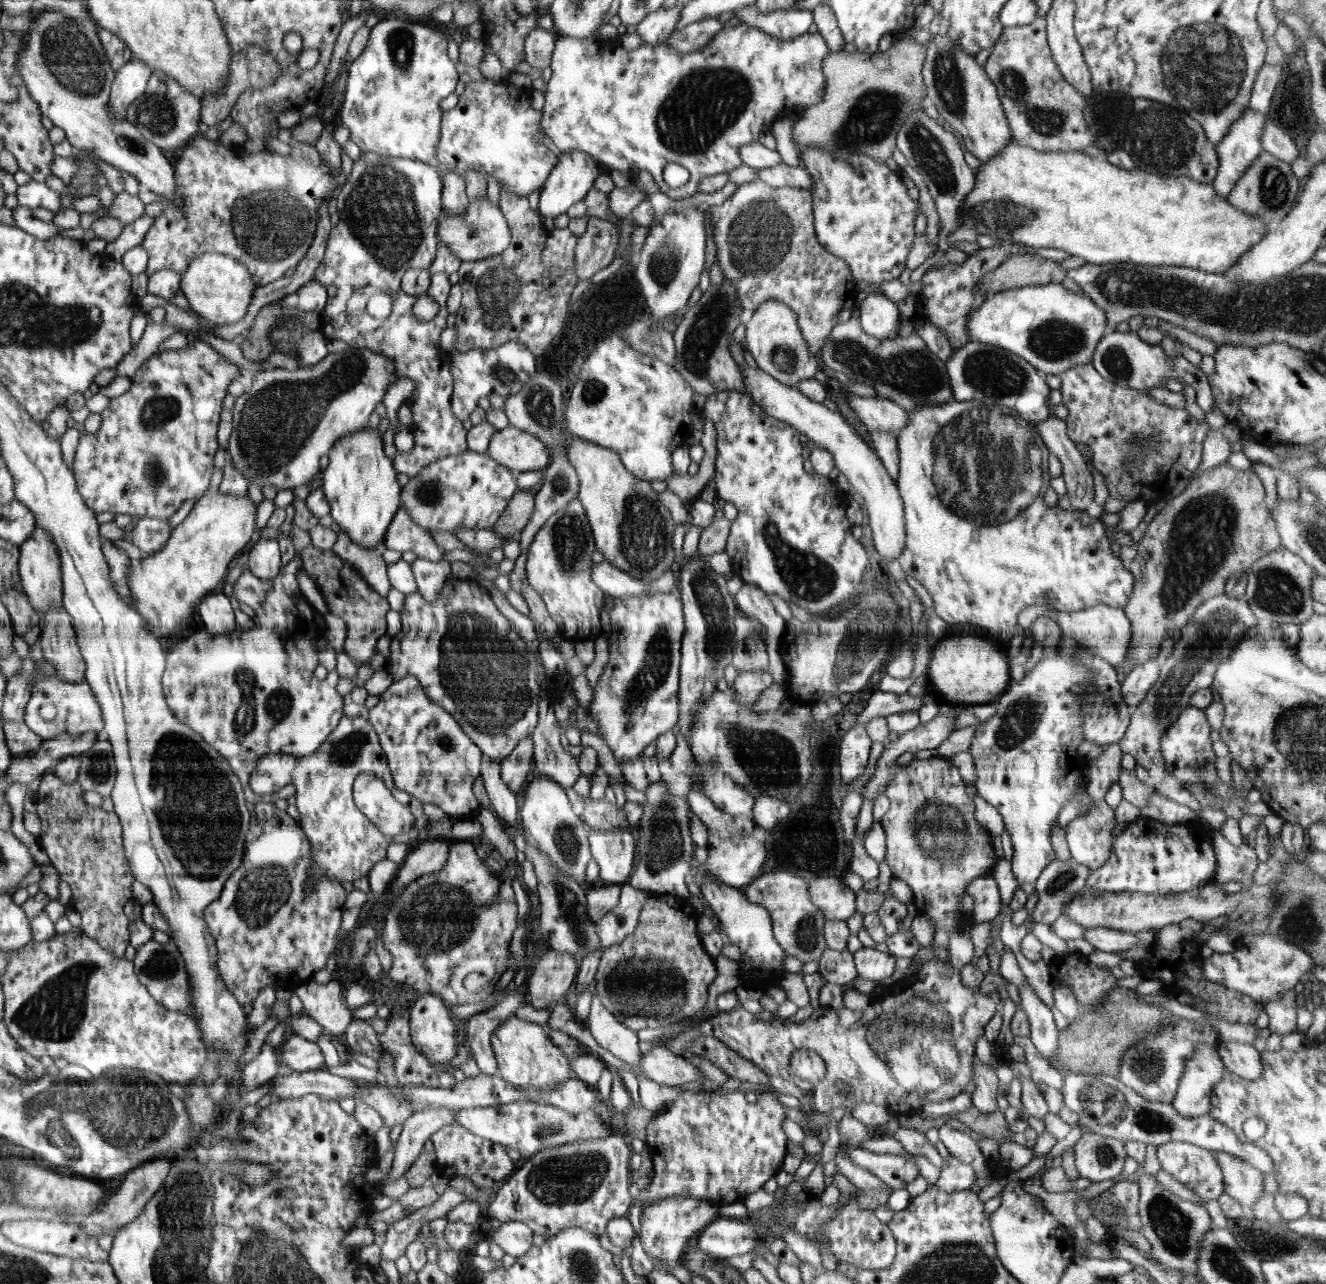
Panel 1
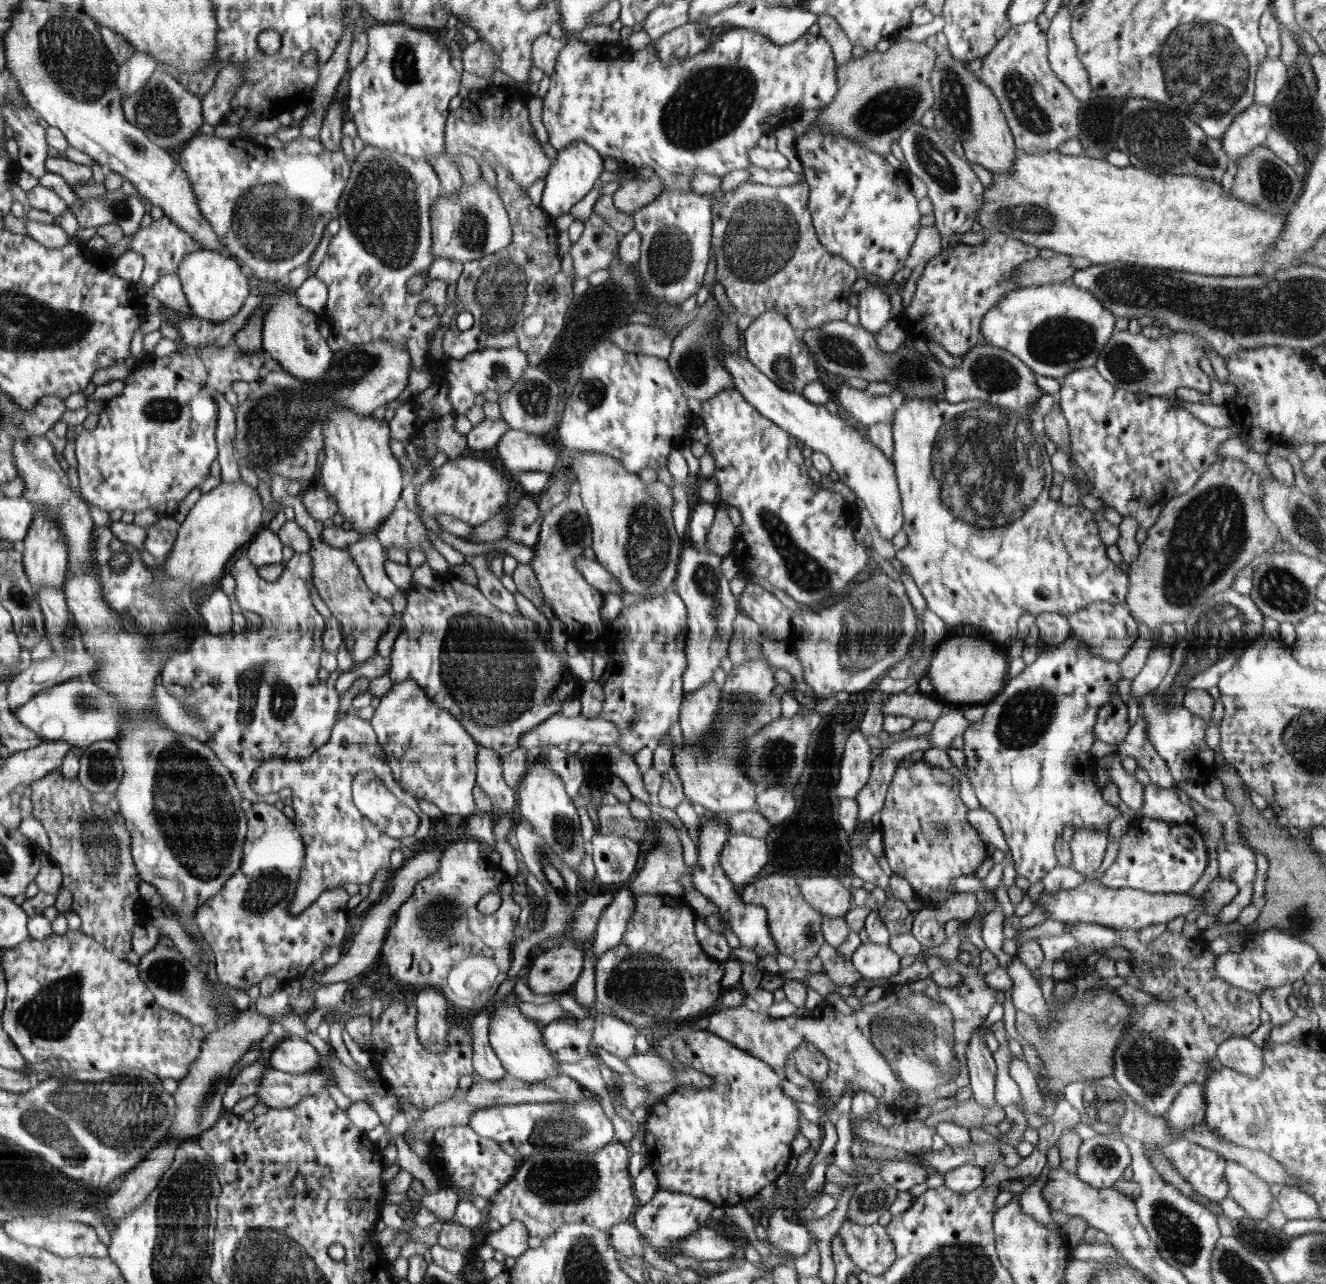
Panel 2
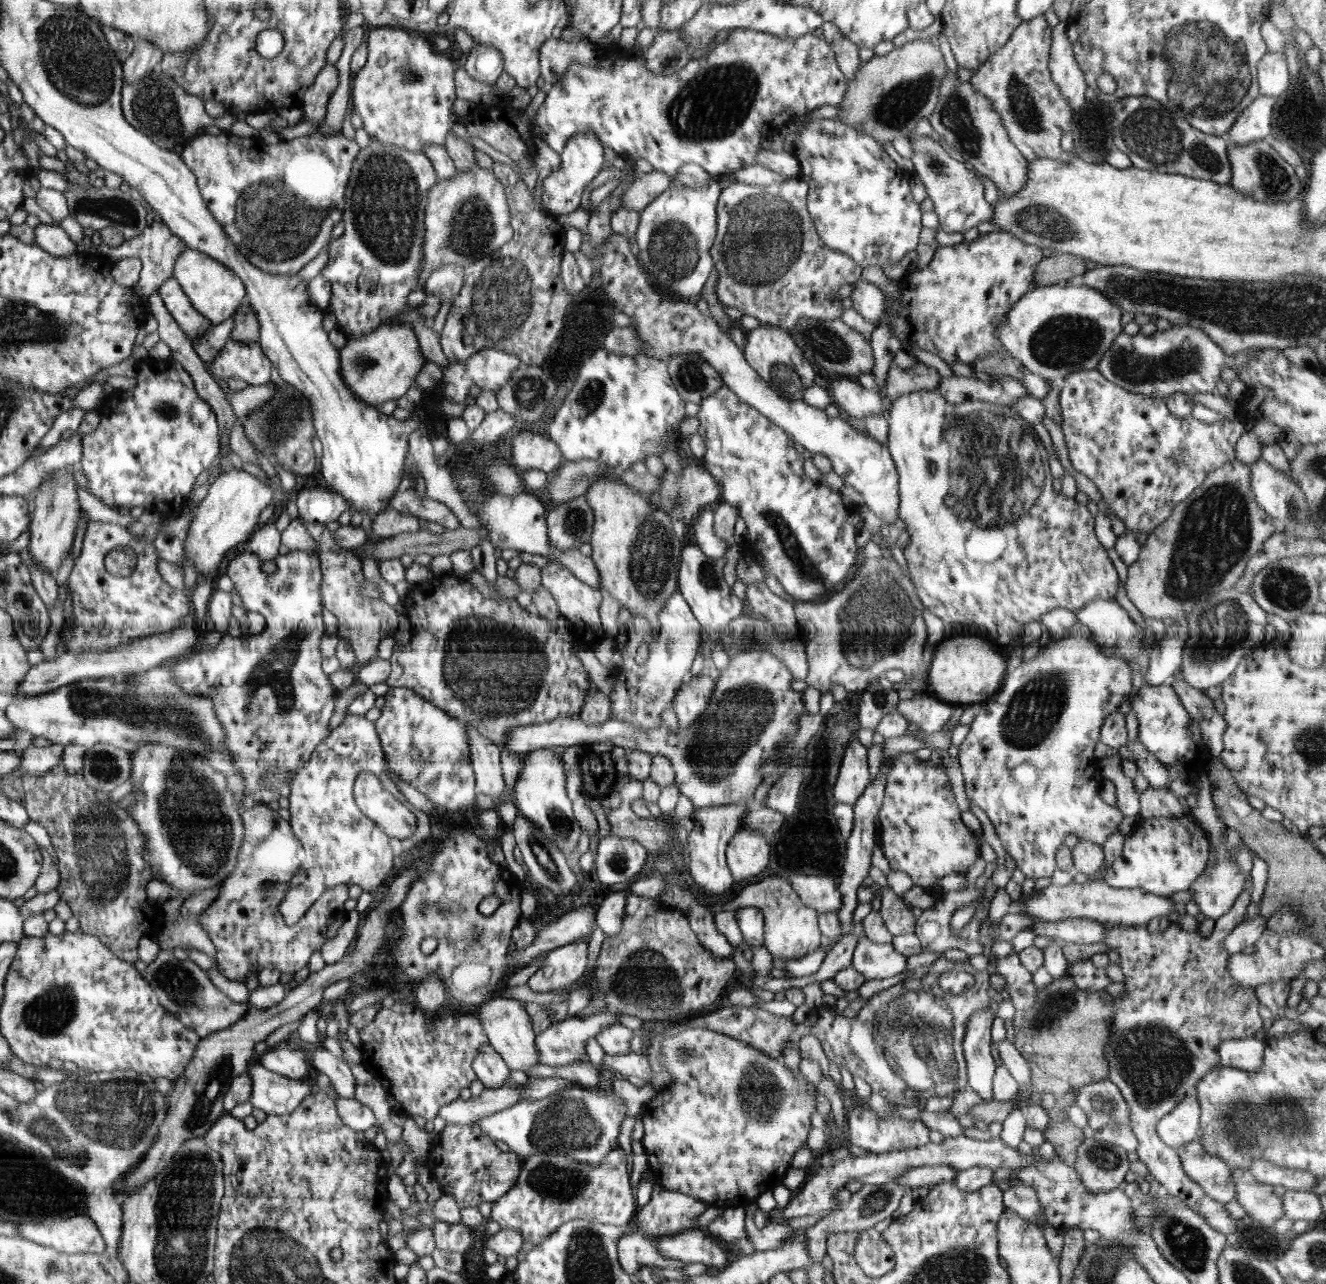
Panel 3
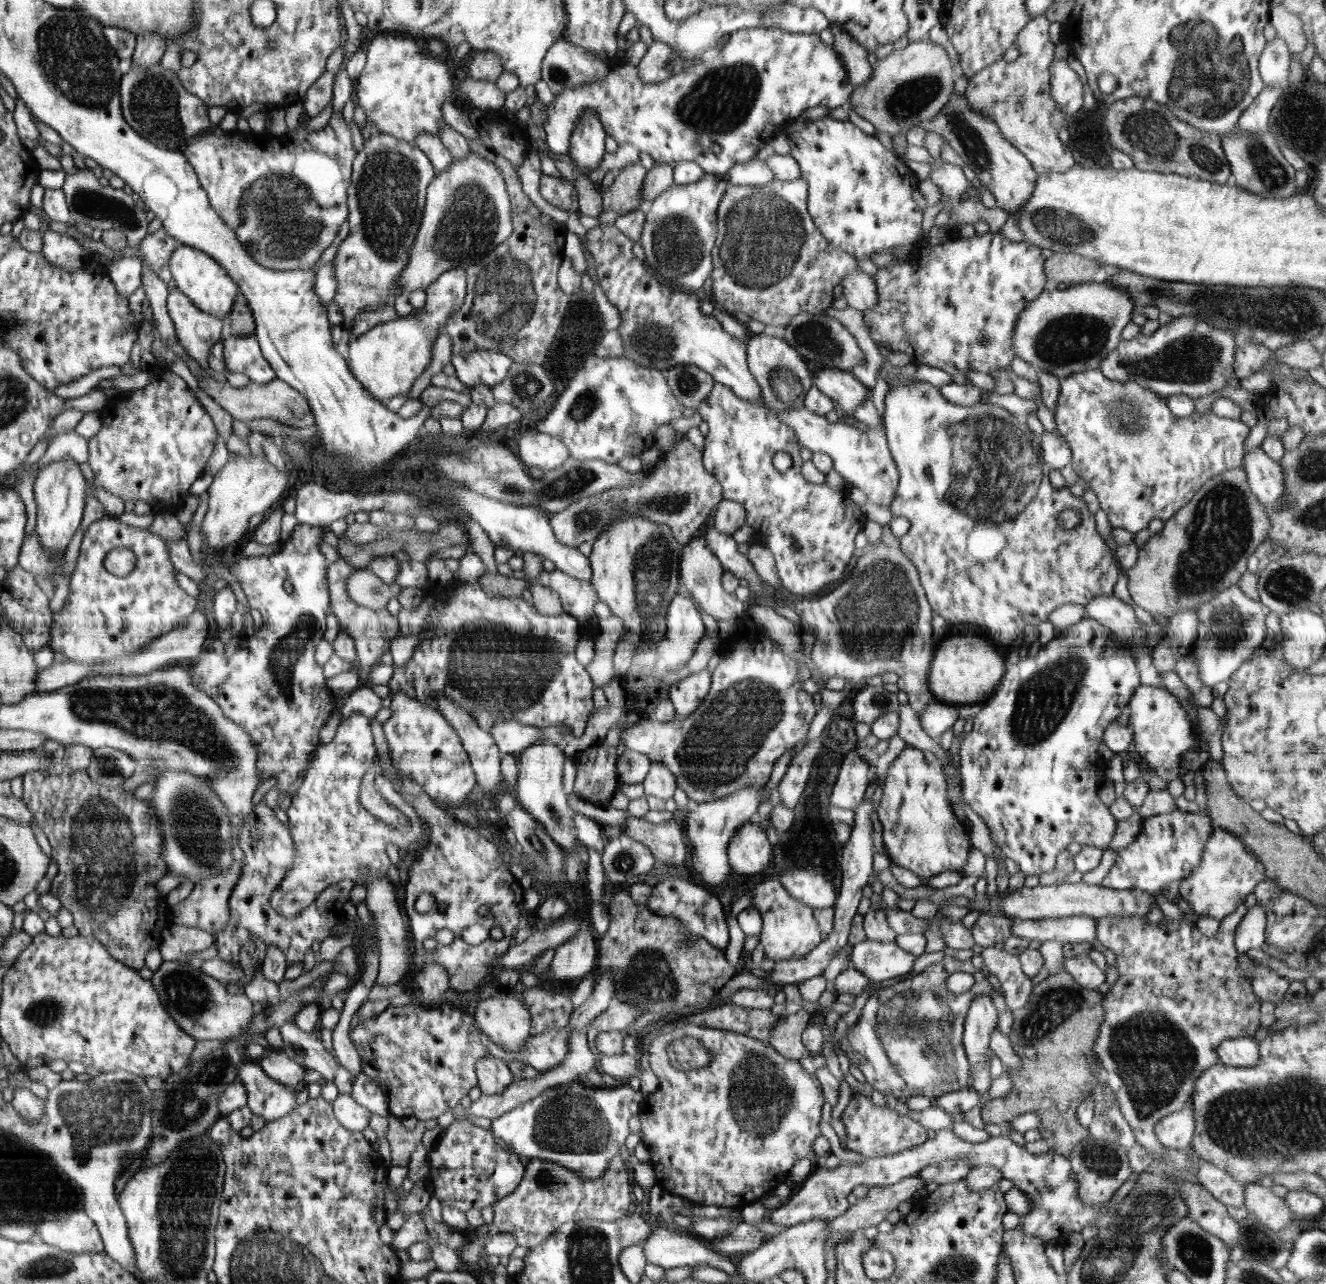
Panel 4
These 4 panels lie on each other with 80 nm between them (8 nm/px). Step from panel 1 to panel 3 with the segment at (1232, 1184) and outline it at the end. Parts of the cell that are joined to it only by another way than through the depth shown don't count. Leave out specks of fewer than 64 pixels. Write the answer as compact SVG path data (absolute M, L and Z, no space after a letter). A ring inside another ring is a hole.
M1248 1169L1231 1170L1231 1177L1236 1185L1235 1200L1252 1219L1272 1228L1285 1214L1282 1199L1274 1194L1273 1186L1258 1182Z

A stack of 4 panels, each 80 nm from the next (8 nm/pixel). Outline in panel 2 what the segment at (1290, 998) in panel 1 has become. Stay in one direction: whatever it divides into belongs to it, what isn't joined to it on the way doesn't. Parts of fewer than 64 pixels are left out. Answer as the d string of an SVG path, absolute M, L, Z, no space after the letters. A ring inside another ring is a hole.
M1284 984L1278 988L1267 988L1260 996L1261 1007L1270 1014L1272 1026L1284 1026L1295 1016L1295 1012L1288 1005L1288 996L1292 994L1290 984Z

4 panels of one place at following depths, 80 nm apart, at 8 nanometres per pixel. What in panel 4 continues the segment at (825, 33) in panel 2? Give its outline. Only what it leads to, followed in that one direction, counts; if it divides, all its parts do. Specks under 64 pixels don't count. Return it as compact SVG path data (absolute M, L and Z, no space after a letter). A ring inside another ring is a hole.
M830 23L827 27L834 35L833 49L851 78L850 83L853 86L864 85L868 80L872 80L872 66L868 63L867 57L868 49L860 46L840 24Z

